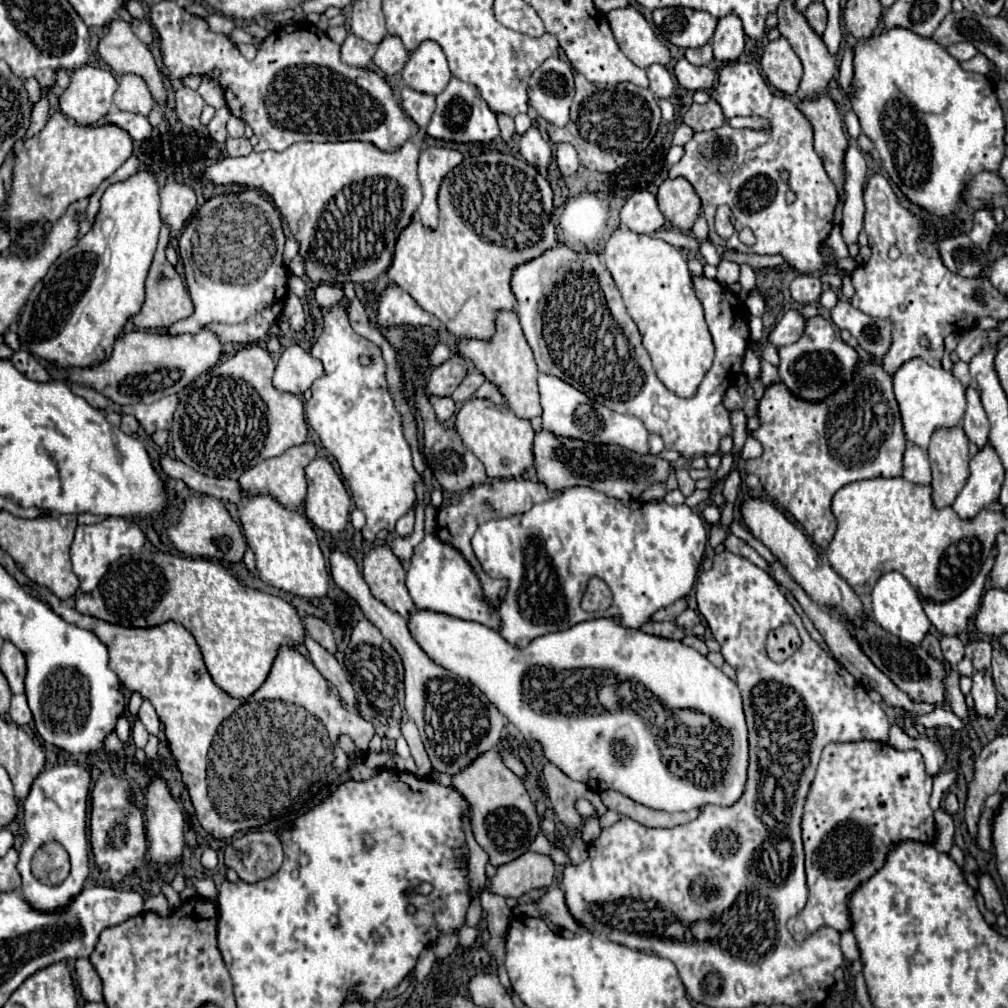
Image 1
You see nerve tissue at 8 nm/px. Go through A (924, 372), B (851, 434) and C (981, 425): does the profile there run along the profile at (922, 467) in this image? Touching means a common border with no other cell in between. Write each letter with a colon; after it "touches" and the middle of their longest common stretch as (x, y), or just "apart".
A: touches (917, 446)
B: touches (902, 458)
C: apart

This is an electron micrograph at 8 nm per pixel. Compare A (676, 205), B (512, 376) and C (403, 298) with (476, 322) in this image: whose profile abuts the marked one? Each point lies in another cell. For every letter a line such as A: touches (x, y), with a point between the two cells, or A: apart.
A: apart
B: touches (495, 328)
C: touches (415, 300)

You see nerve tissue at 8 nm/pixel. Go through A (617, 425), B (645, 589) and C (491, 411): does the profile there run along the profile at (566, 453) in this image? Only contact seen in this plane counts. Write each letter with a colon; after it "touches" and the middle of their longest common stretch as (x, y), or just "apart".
A: touches (595, 443)
B: touches (597, 491)
C: touches (532, 451)

